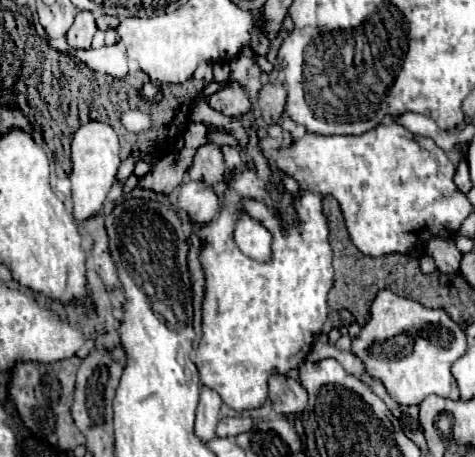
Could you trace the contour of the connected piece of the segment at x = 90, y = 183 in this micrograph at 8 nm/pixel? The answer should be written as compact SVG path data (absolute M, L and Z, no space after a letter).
M91 120L73 134L71 182L73 182L73 208L75 208L73 214L77 220L87 220L101 210L109 188L117 182L117 168L121 165L119 149L118 138L113 128L102 122Z

